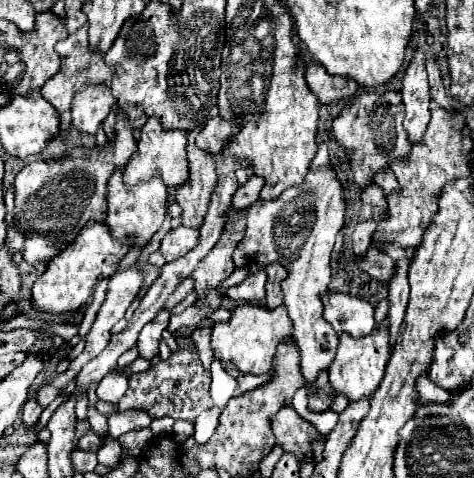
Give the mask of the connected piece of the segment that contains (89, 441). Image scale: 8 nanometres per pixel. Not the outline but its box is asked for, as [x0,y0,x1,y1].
[80,431,102,453]

